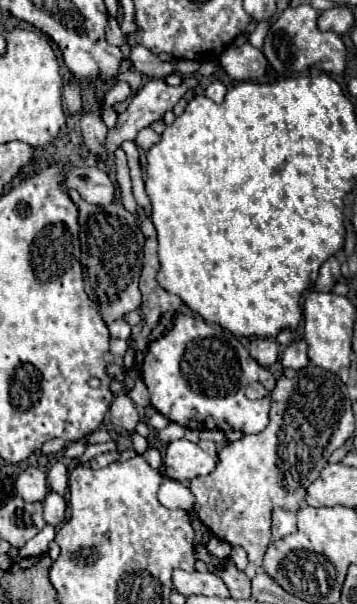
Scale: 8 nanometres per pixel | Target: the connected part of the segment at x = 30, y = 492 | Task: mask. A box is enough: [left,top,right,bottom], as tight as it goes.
[16,467,48,501]

